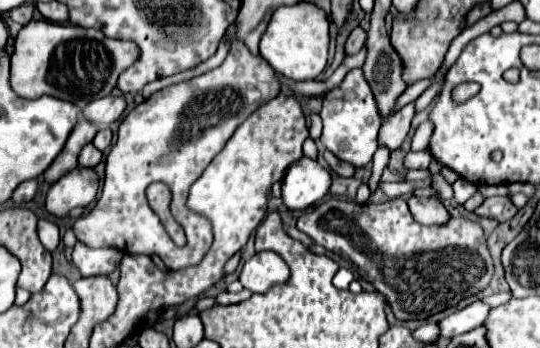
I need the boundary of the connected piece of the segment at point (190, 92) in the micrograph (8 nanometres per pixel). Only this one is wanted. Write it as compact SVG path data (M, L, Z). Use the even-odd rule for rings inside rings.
M234 42L230 46L230 52L226 60L206 72L200 74L188 82L180 82L174 86L168 86L156 94L152 94L148 100L142 104L134 106L130 114L122 120L120 130L118 130L118 140L116 146L112 146L108 158L106 158L106 178L102 186L102 196L96 202L96 206L86 212L82 218L78 218L72 224L72 230L76 234L76 240L90 246L90 248L100 248L100 246L112 246L122 250L124 254L146 254L146 256L160 256L162 262L166 264L168 270L180 270L188 266L196 266L206 252L210 250L212 244L212 224L208 218L202 214L192 212L186 206L188 190L190 186L200 178L204 168L210 164L210 160L224 148L224 142L234 134L234 130L260 106L276 98L282 90L282 84L278 80L278 74L272 70L272 66L258 54L252 54L244 42ZM152 182L162 182L170 188L172 202L170 202L170 212L174 220L184 228L186 232L186 246L176 246L168 232L164 230L158 214L150 208L148 198L146 198L146 188Z

